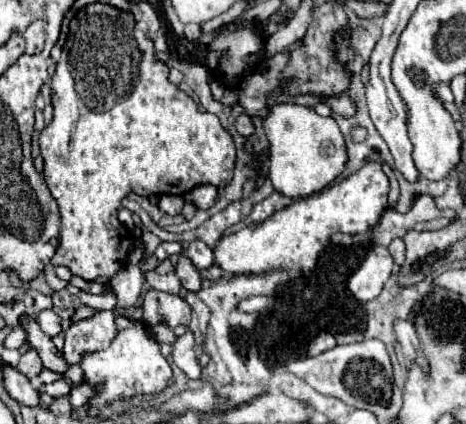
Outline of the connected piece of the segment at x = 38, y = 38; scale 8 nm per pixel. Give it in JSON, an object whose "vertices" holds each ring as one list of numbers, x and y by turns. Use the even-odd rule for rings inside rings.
{"vertices":[[35,21,23,33,26,42,25,53,35,55,35,53,43,51,43,47,45,47,45,27,43,25,45,25,45,21]]}

